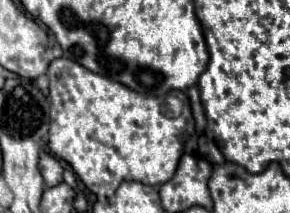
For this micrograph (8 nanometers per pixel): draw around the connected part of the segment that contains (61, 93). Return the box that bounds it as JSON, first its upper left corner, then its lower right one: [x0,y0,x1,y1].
[48,57,196,197]

